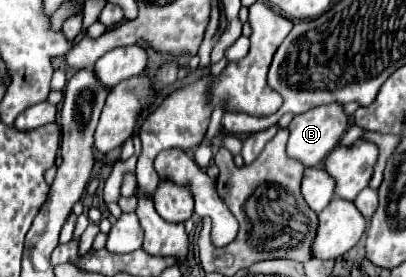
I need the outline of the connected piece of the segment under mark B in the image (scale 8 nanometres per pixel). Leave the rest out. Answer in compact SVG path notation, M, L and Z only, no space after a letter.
M317 106L317 110L299 114L289 124L291 136L287 144L287 156L293 160L299 160L303 166L317 166L335 148L345 128L347 128L347 116L343 114L343 106Z

